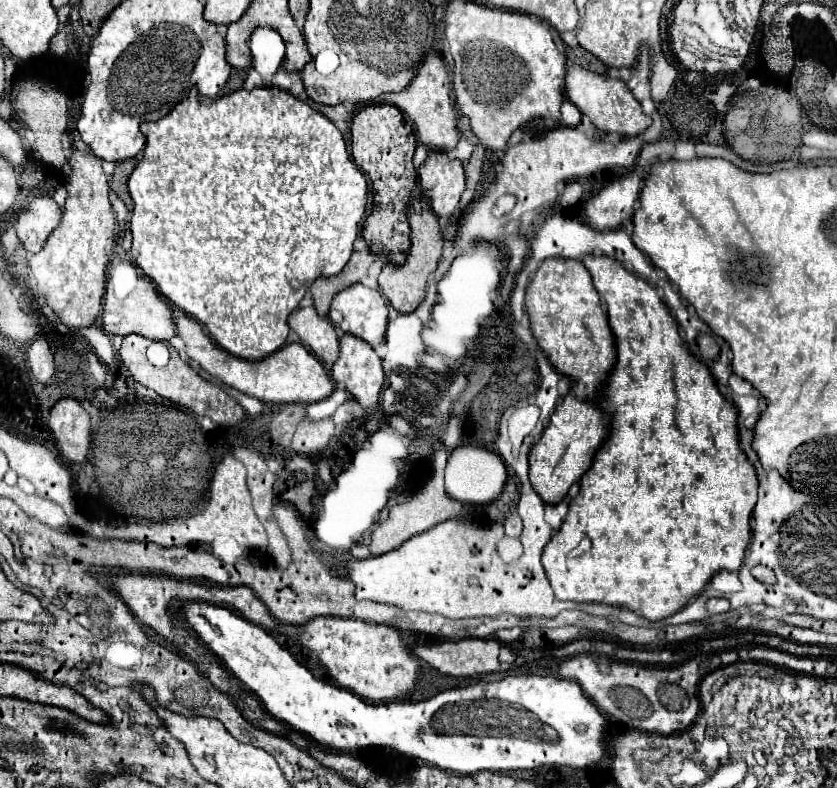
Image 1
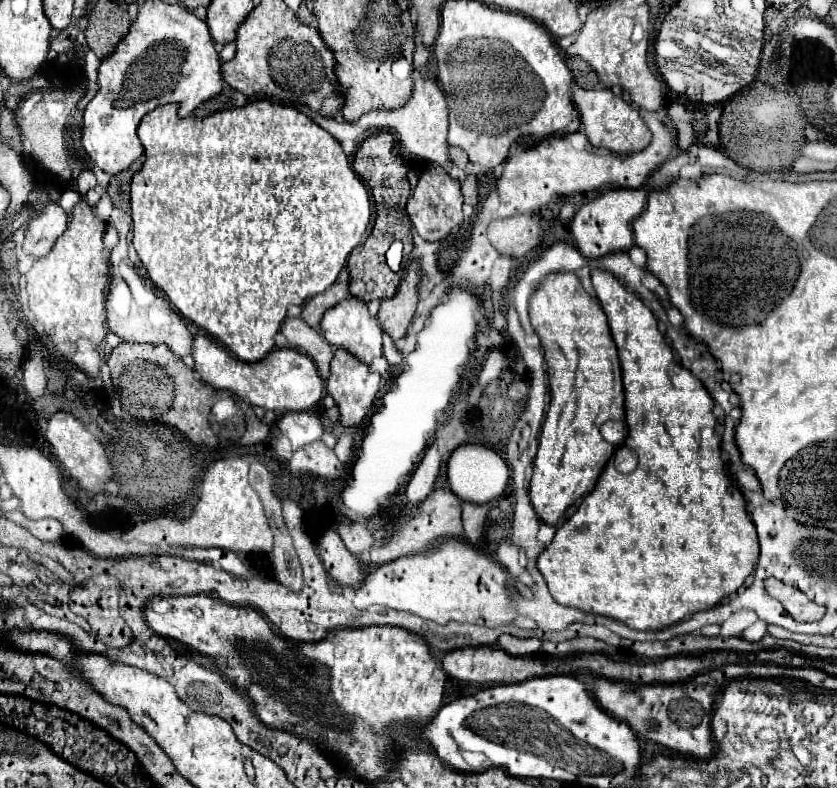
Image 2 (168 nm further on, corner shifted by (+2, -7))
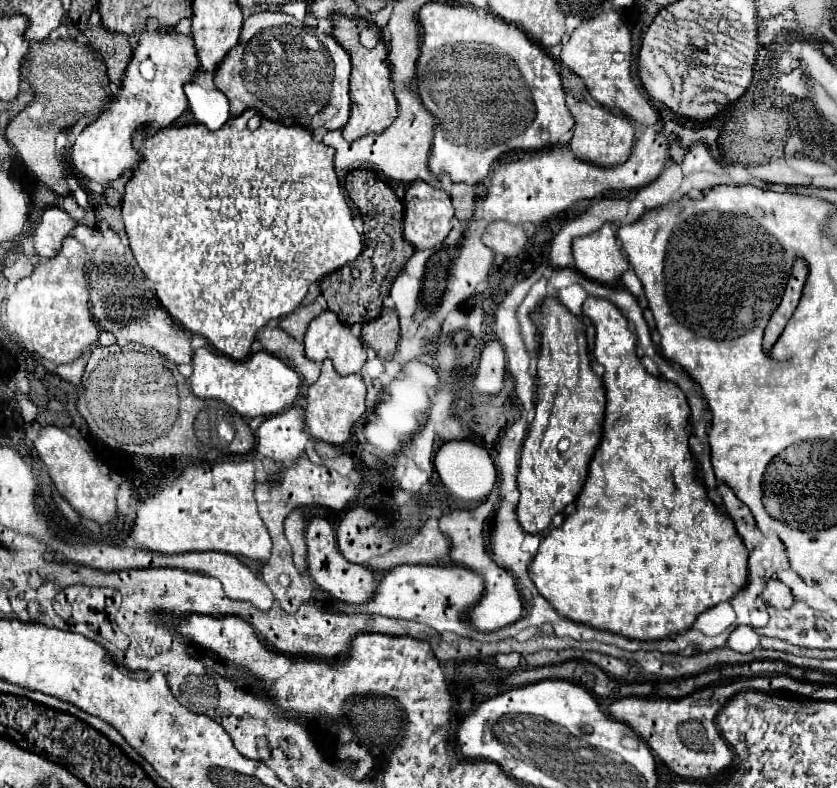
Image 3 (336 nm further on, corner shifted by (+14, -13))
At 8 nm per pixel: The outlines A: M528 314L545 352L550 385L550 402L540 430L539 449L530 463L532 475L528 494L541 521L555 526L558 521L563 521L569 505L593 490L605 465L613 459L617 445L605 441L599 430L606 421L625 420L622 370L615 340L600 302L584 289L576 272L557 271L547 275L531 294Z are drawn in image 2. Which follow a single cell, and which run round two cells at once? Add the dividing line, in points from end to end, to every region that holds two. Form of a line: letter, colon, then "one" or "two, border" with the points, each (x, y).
A: one

